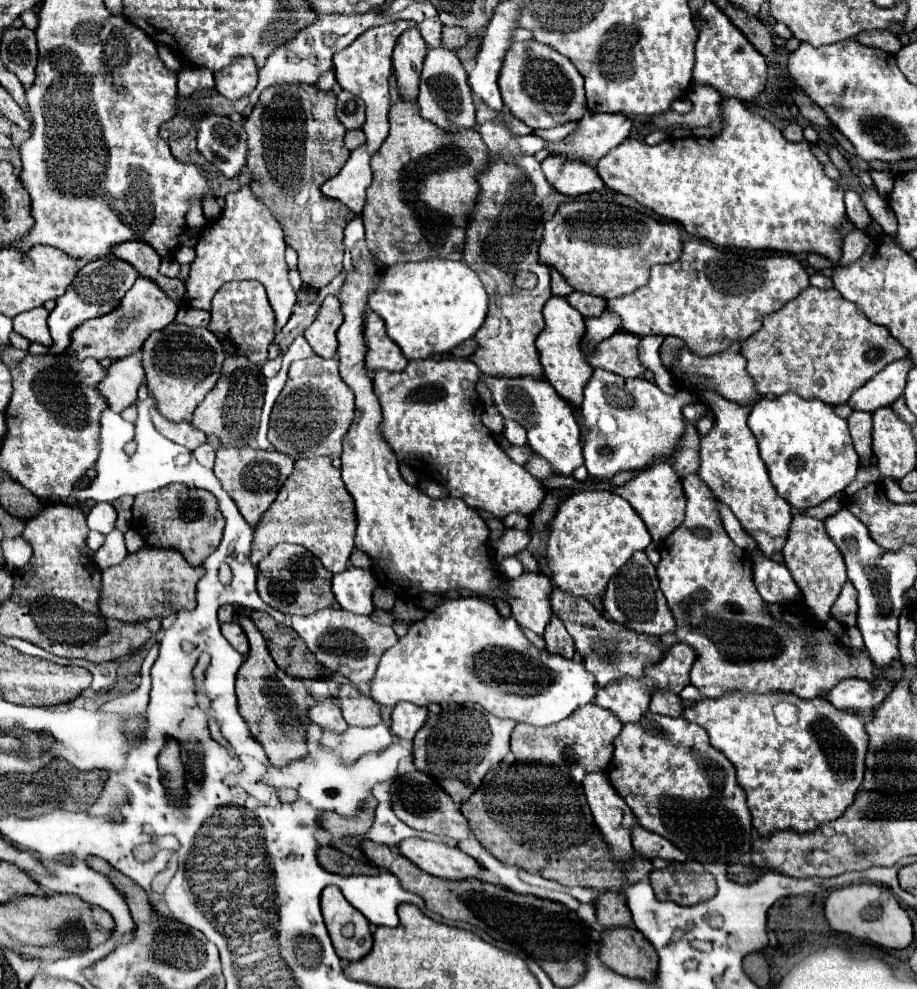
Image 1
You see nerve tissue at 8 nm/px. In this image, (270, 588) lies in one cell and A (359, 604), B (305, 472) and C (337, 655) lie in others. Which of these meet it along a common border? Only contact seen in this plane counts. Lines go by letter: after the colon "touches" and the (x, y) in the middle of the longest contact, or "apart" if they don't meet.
A: touches (331, 587)
B: touches (306, 550)
C: touches (310, 613)

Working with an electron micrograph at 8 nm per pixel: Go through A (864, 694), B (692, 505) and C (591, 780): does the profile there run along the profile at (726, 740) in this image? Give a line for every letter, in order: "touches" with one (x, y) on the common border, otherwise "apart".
A: touches (845, 710)
B: touches (763, 693)
C: apart

